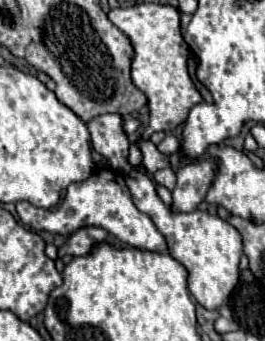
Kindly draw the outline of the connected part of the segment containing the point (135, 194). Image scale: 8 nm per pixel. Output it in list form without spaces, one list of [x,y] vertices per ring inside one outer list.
[[[130,171],[126,175],[126,183],[130,187],[134,205],[142,213],[152,217],[154,225],[168,241],[170,255],[186,267],[190,295],[210,311],[218,311],[222,305],[226,305],[240,279],[238,263],[242,255],[242,235],[238,233],[238,229],[220,219],[218,215],[210,215],[208,211],[190,211],[190,213],[170,211],[170,207],[166,207],[158,197],[154,181],[146,173]]]

